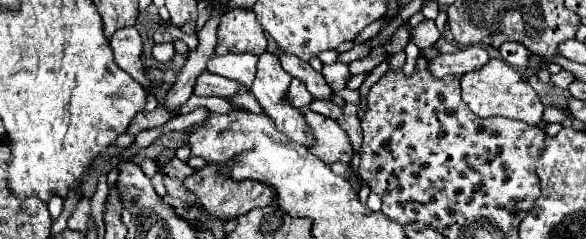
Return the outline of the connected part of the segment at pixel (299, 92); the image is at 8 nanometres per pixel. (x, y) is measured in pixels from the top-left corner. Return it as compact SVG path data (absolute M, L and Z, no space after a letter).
M294 78L294 80L290 82L288 100L290 100L290 104L292 104L294 108L298 108L298 110L304 110L304 108L310 106L312 96L310 96L310 92L306 90L306 86L302 84L302 80L296 80L296 78Z

